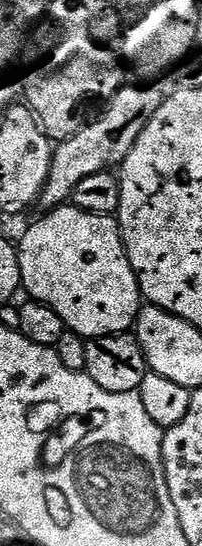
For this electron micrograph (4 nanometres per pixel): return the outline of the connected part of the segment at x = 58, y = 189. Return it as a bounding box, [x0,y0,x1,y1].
[39,85,163,209]

